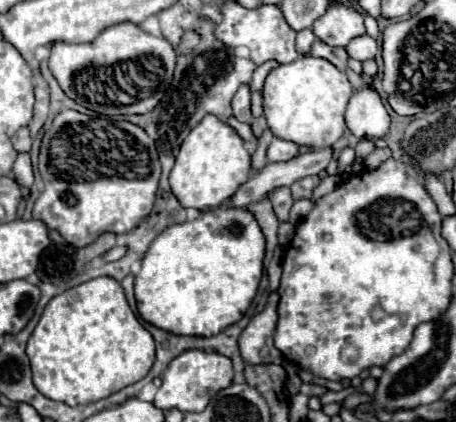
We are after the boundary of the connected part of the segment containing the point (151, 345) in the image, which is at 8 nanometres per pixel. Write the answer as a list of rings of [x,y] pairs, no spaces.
[[[103,276],[55,296],[45,306],[27,342],[27,356],[37,390],[47,398],[77,406],[139,382],[153,366],[155,342],[129,308],[121,284]]]

